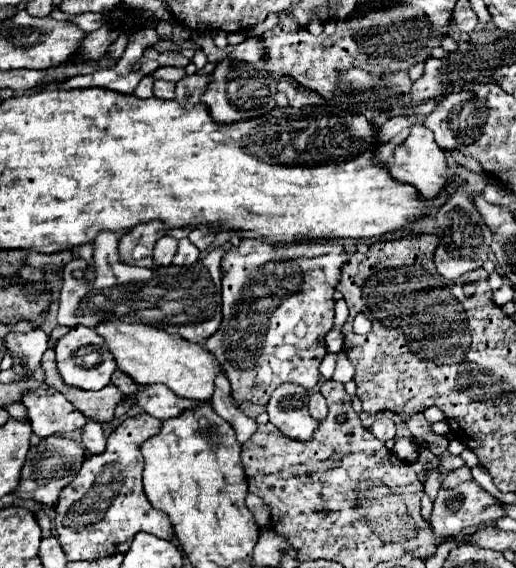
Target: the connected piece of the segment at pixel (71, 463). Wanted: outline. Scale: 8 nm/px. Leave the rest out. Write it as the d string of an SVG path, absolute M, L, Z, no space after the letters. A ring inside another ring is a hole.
M55 435L41 439L39 445L31 447L27 453L27 461L21 471L21 483L19 483L17 495L21 495L23 499L35 499L43 505L53 507L57 503L59 491L71 481L71 475L79 469L79 463L83 463L83 459L85 459L83 447L71 439L63 439Z

